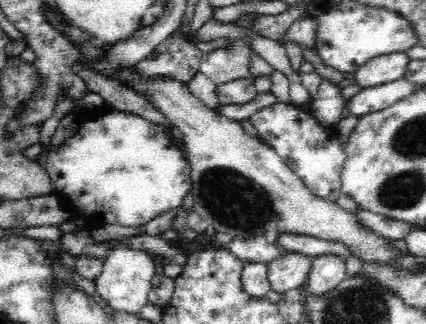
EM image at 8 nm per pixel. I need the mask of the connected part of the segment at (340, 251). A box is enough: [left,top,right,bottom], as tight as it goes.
[274,233,354,262]

